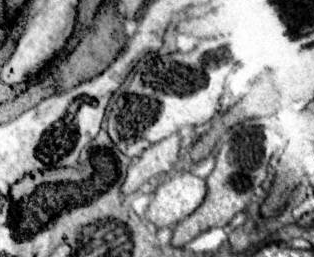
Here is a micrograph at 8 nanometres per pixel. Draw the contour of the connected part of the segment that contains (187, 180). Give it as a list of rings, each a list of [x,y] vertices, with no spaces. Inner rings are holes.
[[[177,173],[157,187],[155,197],[143,217],[157,229],[173,227],[203,203],[205,191],[203,179],[191,173]]]

